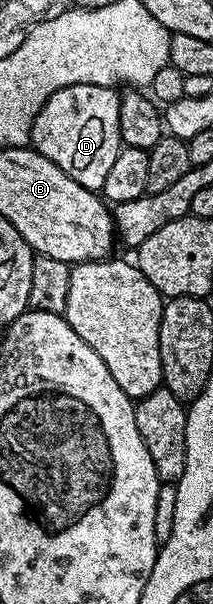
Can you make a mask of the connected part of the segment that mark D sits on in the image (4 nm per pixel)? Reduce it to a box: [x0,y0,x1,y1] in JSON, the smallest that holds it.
[30,85,123,191]

